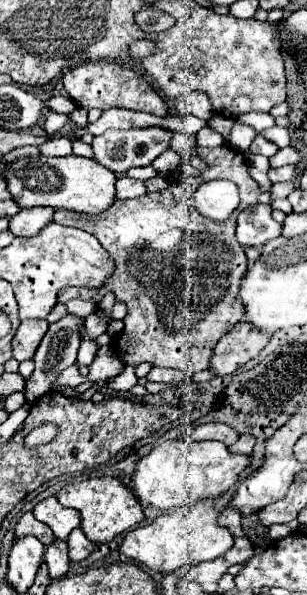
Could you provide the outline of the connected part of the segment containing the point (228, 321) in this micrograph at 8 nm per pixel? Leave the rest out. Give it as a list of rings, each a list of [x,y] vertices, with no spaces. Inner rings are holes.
[[[214,147],[214,149],[198,149],[198,157],[206,163],[206,167],[200,171],[200,177],[194,177],[192,181],[178,181],[170,187],[154,193],[146,193],[136,199],[116,199],[108,211],[100,215],[86,215],[86,213],[74,213],[74,211],[56,211],[54,221],[68,227],[78,227],[88,233],[92,233],[102,247],[110,253],[114,259],[114,275],[106,279],[102,287],[86,289],[86,287],[66,287],[58,293],[58,301],[66,303],[70,299],[102,299],[106,291],[112,291],[118,301],[124,301],[128,307],[128,315],[124,317],[124,329],[116,339],[116,354],[126,365],[138,365],[142,361],[156,365],[156,367],[172,367],[180,369],[186,375],[194,375],[196,371],[208,369],[210,355],[220,341],[224,333],[228,333],[236,321],[242,321],[242,305],[238,299],[238,287],[240,277],[244,275],[244,269],[248,267],[248,259],[244,253],[244,247],[236,241],[236,217],[246,205],[256,205],[258,197],[262,195],[260,185],[248,175],[244,167],[244,155],[230,147]],[[212,179],[230,179],[240,189],[240,207],[226,219],[226,221],[212,221],[208,217],[202,217],[194,209],[194,189],[198,189],[200,183],[212,181]]]

